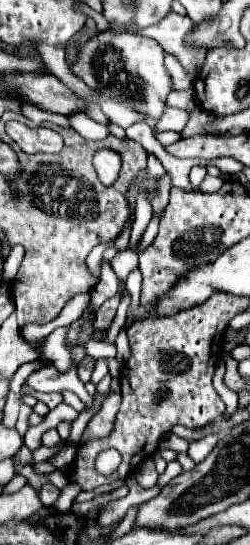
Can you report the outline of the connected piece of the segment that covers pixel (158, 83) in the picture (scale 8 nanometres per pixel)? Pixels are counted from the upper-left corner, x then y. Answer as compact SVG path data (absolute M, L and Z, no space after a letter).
M103 32L91 38L77 54L71 72L77 74L87 86L101 90L105 96L131 100L131 108L145 118L159 122L167 108L167 96L171 92L171 74L165 64L165 50L157 40L139 34L111 34Z

